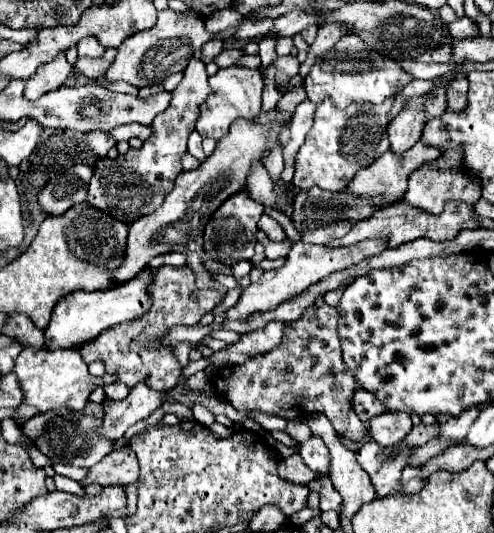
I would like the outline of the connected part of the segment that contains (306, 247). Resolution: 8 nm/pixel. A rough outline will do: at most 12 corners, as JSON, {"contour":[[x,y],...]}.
{"contour":[[294,243],[280,269],[244,289],[226,319],[276,309],[324,277],[388,249]]}

